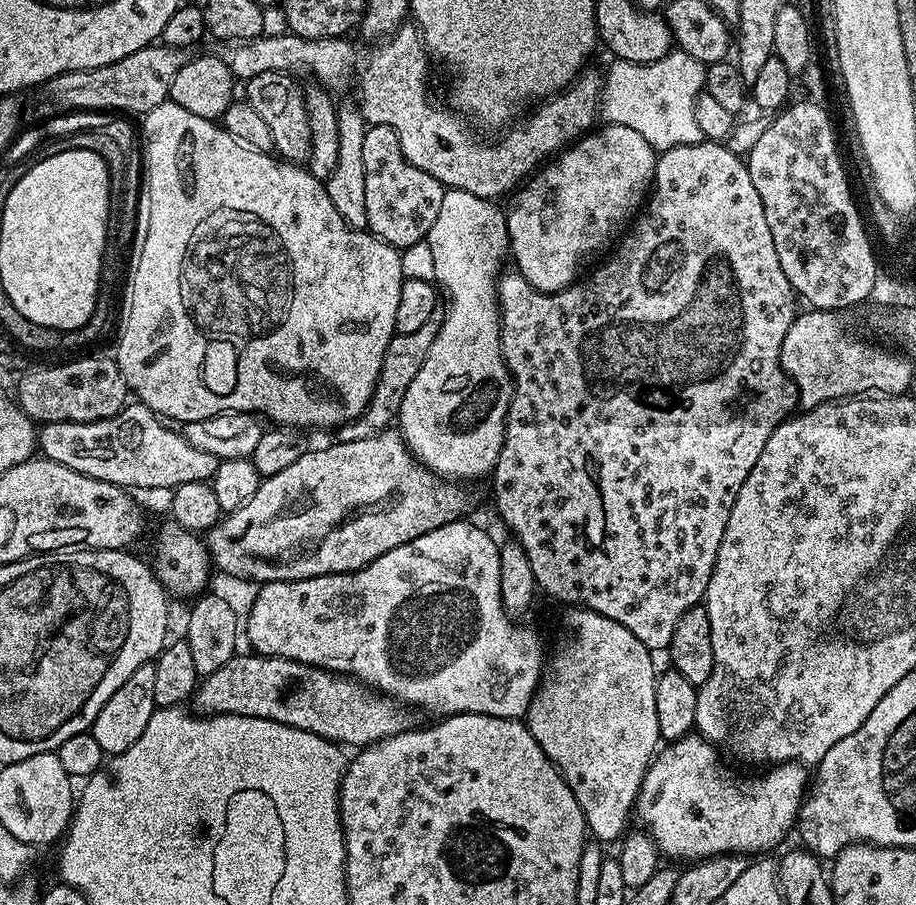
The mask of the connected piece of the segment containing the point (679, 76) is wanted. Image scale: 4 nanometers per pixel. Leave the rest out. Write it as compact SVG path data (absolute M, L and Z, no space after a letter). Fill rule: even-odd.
M679 50L667 52L658 62L648 64L648 104L644 100L636 104L636 130L657 153L705 139L696 117L696 100L704 91L704 69L705 65Z

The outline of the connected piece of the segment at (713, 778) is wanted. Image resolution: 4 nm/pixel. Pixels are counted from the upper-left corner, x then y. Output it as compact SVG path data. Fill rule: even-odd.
M689 734L673 740L657 751L642 778L640 792L634 805L639 827L651 836L661 857L683 862L705 860L708 856L729 854L764 854L767 848L780 844L788 831L798 824L800 806L806 799L810 772L799 762L789 762L769 767L761 776L739 776L720 761L717 745L699 734Z

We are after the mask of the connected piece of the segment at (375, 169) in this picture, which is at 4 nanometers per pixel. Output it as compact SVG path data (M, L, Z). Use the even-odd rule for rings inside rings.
M373 124L365 127L362 138L362 170L366 173L367 231L397 250L427 240L430 226L434 226L434 222L438 222L438 214L445 211L446 189L438 182L438 178L406 162L398 134L394 134L390 126Z

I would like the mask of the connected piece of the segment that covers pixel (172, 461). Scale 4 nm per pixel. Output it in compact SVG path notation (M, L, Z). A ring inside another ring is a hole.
M132 402L105 420L44 424L38 432L38 448L45 460L70 466L78 474L117 484L125 490L136 487L171 490L186 486L186 482L211 481L219 468L219 458L198 450L198 446L190 446L184 435L172 428L175 427L166 426L145 404Z

